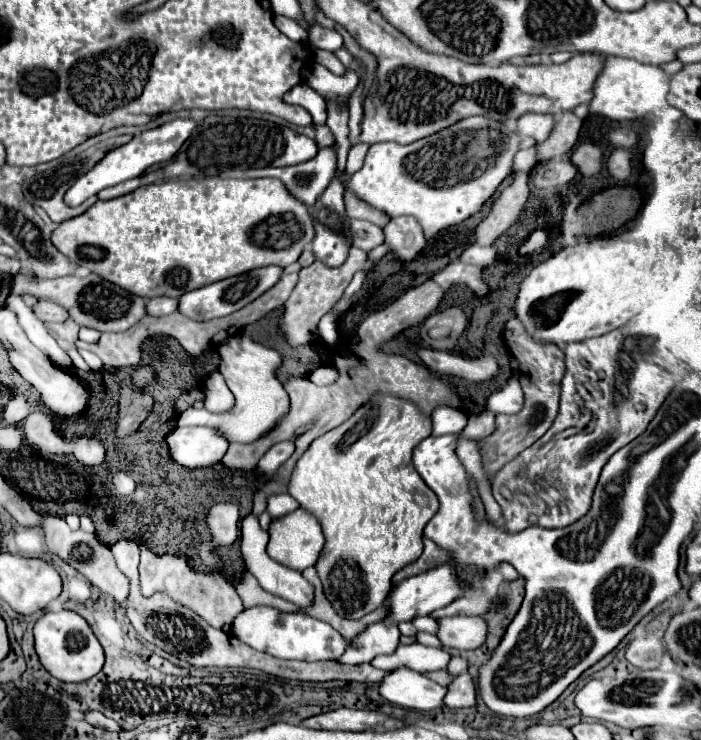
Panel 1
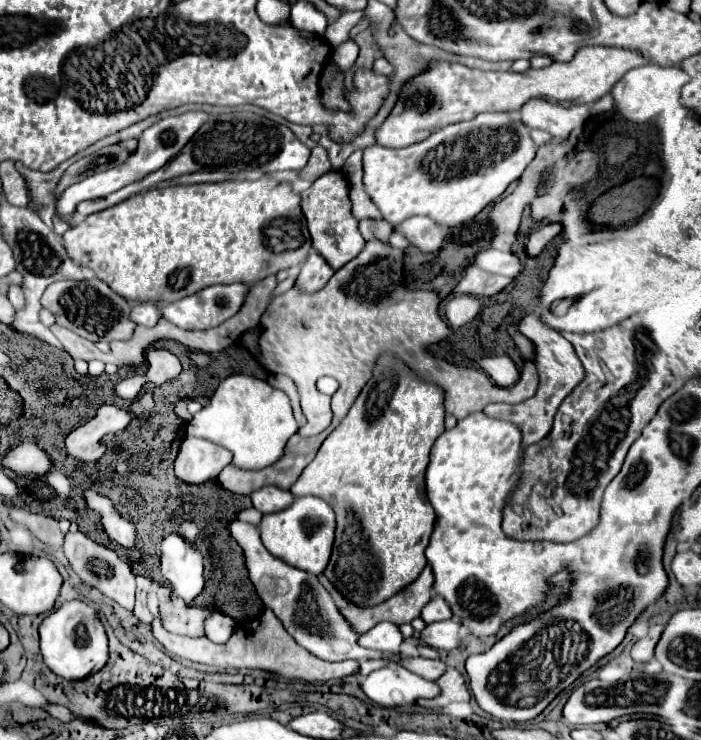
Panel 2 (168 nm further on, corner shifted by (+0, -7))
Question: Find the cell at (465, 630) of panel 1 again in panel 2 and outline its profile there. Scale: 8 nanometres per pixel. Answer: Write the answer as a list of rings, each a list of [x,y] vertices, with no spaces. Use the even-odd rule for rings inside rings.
[[[452,619],[426,625],[420,639],[422,639],[422,643],[426,643],[434,649],[446,649],[446,651],[460,645],[460,637],[458,637],[458,633],[454,633],[454,621]]]

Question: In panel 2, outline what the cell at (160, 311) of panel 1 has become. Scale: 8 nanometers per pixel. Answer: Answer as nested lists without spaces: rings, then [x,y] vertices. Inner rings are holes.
[[[140,303],[136,307],[132,307],[132,313],[130,313],[130,319],[136,323],[136,325],[144,325],[144,327],[154,327],[160,319],[160,313],[154,305],[150,303]]]

